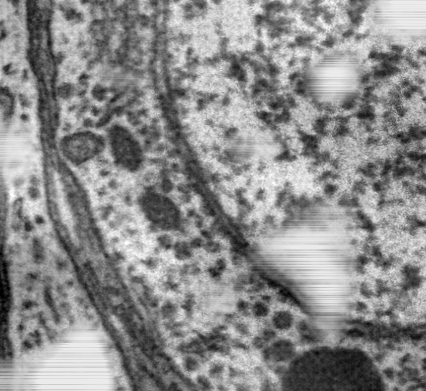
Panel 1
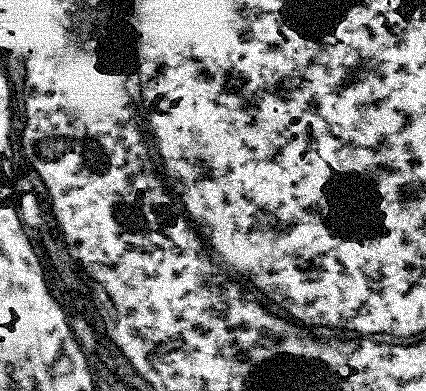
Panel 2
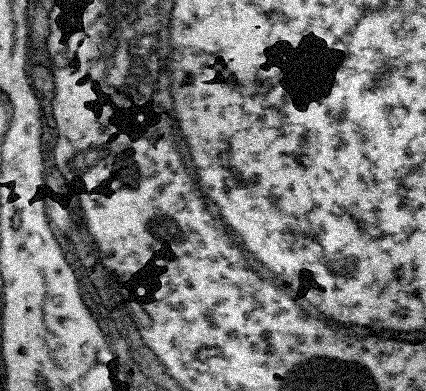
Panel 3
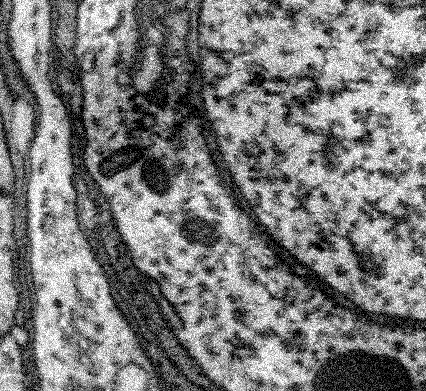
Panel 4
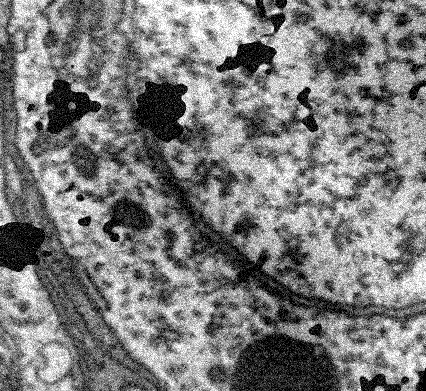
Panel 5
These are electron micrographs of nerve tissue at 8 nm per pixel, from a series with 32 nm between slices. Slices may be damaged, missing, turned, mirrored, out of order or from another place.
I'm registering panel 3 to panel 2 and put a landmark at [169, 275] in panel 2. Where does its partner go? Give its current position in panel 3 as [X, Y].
[203, 284]

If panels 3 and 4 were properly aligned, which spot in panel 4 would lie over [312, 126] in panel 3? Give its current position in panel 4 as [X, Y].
[339, 123]

